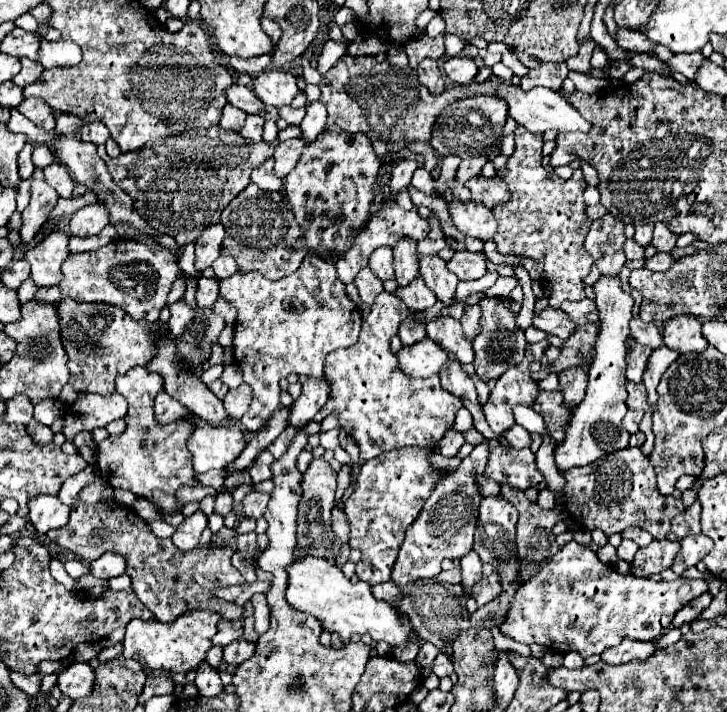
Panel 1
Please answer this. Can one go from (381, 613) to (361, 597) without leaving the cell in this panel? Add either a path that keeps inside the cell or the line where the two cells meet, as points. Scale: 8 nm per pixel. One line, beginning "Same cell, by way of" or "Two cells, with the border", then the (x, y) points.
Same cell, by way of (370, 607)

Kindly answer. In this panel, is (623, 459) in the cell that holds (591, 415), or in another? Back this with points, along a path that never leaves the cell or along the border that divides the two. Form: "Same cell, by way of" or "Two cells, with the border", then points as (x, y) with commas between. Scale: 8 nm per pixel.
Two cells, with the border (562, 473), (570, 470), (570, 468), (593, 464), (596, 460), (601, 459), (602, 456), (610, 455), (612, 452), (629, 447)

